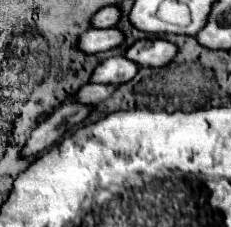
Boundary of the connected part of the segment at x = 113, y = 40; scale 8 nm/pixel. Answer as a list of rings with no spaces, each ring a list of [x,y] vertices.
[[[104,28],[104,30],[88,30],[82,34],[84,38],[80,38],[80,48],[86,52],[86,54],[98,54],[98,52],[106,52],[106,50],[112,50],[120,44],[124,44],[126,40],[126,34],[118,28]]]

